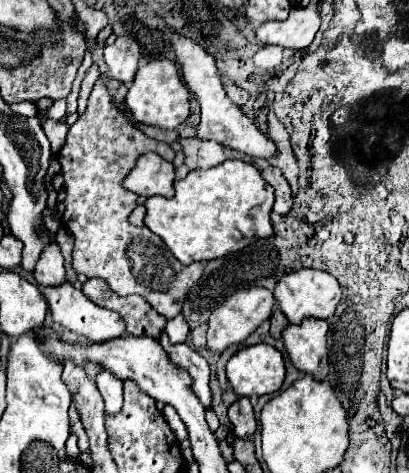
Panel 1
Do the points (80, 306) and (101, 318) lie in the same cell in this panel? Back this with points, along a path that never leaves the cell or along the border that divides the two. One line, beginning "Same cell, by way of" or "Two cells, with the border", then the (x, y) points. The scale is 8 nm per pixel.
Same cell, by way of (91, 311)

